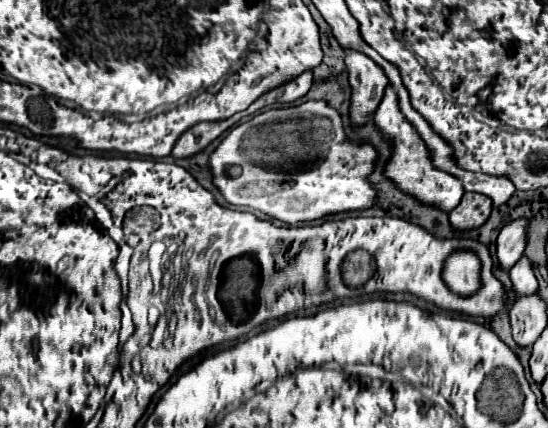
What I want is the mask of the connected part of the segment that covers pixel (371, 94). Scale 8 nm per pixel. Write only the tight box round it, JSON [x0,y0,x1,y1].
[346,52,388,128]

